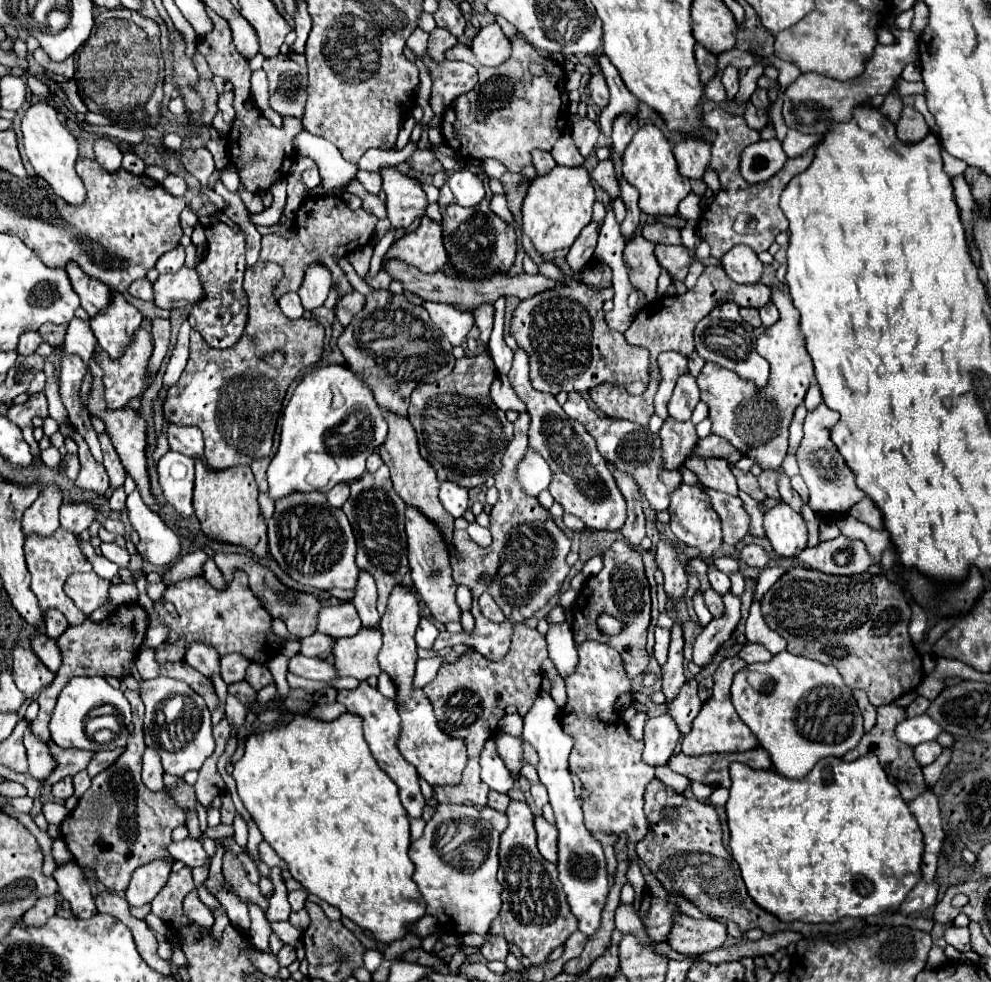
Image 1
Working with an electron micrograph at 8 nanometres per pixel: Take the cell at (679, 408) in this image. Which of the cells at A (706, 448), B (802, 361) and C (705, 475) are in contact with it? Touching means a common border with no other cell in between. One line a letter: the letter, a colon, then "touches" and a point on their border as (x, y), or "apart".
A: apart
B: touches (698, 388)
C: apart

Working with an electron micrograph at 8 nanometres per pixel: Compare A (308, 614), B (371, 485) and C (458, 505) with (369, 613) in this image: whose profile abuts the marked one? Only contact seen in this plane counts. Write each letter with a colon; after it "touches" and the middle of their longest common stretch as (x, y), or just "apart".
A: apart
B: touches (376, 589)
C: apart

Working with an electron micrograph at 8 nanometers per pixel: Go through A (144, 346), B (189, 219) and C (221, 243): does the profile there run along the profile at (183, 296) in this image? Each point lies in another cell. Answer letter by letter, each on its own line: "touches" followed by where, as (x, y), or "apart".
A: apart
B: apart
C: touches (202, 287)

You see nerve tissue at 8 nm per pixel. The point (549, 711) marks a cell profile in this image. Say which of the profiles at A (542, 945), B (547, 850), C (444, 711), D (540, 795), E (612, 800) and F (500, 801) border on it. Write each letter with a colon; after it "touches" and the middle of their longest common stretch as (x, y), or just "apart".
A: touches (566, 897)
B: touches (557, 842)
C: touches (532, 701)
D: touches (546, 790)
E: touches (572, 745)
F: apart

